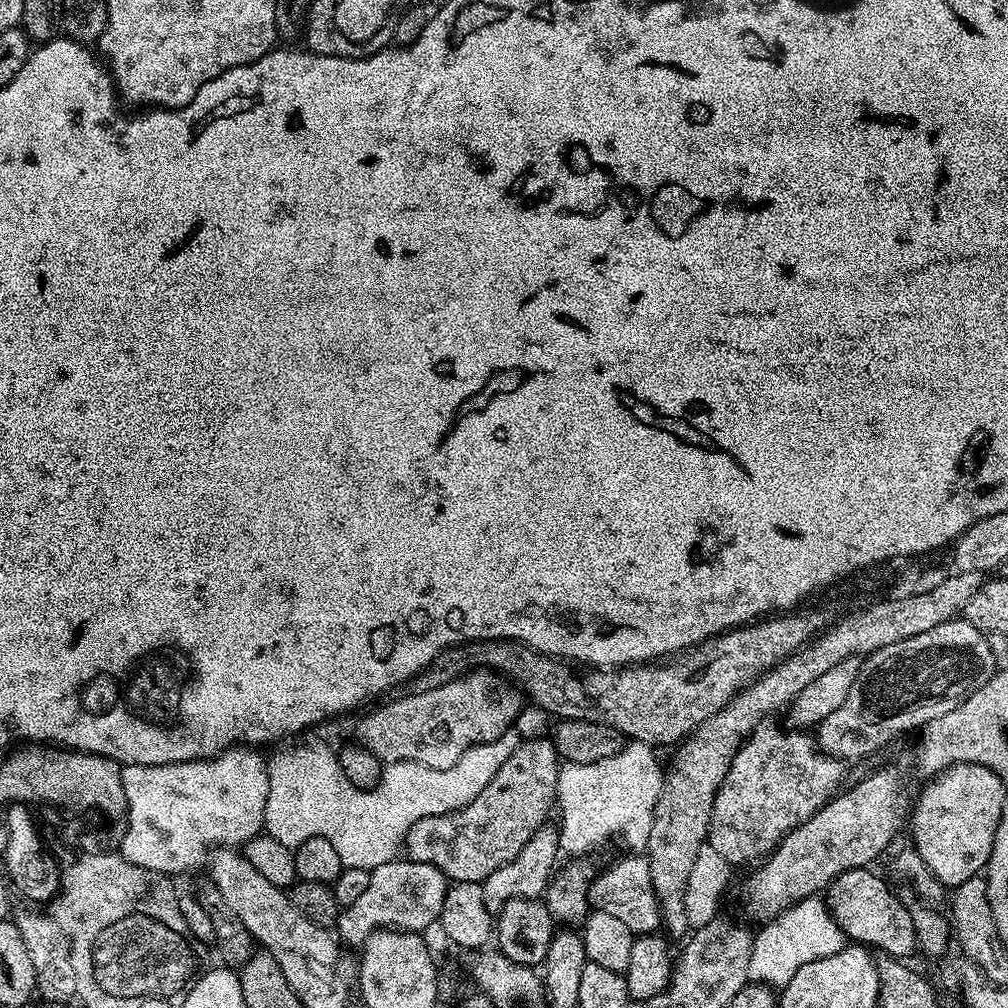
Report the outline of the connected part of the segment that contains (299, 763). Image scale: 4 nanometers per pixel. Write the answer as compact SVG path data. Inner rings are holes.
M505 734L499 740L491 740L489 744L475 744L461 754L454 766L446 770L427 768L412 760L401 760L398 764L385 767L380 784L368 791L356 788L332 790L332 784L328 784L328 758L322 758L324 754L310 754L308 750L297 750L295 746L281 747L276 750L281 752L274 753L272 757L269 755L266 760L268 797L263 831L282 842L282 846L295 850L311 836L340 838L342 830L348 828L348 824L344 822L350 822L350 818L410 818L416 823L427 816L447 816L449 812L459 812L470 802L474 802L474 798L482 794L482 790L486 790L494 774L498 774L502 762L510 758L517 746L517 741L510 737L511 735ZM288 782L304 782L306 786L310 786L308 794L316 792L316 798L310 798L312 804L308 808L284 810L288 808L288 804L284 802L288 794L284 786Z

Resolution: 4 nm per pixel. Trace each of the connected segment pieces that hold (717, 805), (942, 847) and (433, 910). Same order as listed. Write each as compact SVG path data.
M765 722L752 731L751 736L745 739L744 743L740 745L736 751L736 757L732 760L730 770L726 774L726 778L722 782L722 786L718 790L718 794L712 803L712 813L710 814L710 826L708 827L708 839L706 841L707 847L713 848L718 854L722 854L722 858L728 860L729 865L736 866L736 864L744 864L747 860L752 860L755 856L763 857L765 854L771 853L775 849L778 841L785 834L792 831L798 824L804 823L806 817L813 810L819 810L824 807L830 800L837 795L840 783L844 780L845 765L841 761L834 759L833 756L825 756L823 752L817 750L818 744L815 739L812 740L807 731L796 730L793 731L793 736L784 736L784 732L778 725L772 724L776 722Z
M956 764L927 781L910 812L911 847L945 889L956 889L987 869L998 822L1002 818L1005 781L977 764Z
M397 858L370 871L370 886L355 902L343 905L334 925L339 939L345 945L363 946L371 936L381 930L403 930L408 934L420 934L423 928L437 923L446 898L450 881L442 870L426 862L414 862Z

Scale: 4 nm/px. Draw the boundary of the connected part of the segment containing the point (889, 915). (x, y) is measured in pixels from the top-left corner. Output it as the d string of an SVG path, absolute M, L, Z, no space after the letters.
M855 868L850 872L843 872L837 880L833 880L826 889L826 907L831 913L831 920L840 928L845 937L865 936L866 939L873 940L878 947L884 948L880 950L896 958L904 958L911 948L917 947L911 911L907 907L904 909L900 905L899 898L868 868Z

